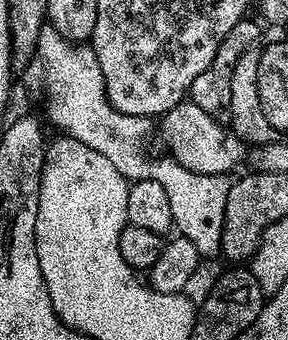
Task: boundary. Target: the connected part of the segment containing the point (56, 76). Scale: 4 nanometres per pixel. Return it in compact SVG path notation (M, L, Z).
M44 27L36 39L36 51L28 63L24 80L34 93L46 89L45 120L50 120L59 129L59 134L79 140L104 155L128 181L150 180L164 188L171 204L175 230L196 245L201 258L216 257L221 252L224 207L233 180L227 174L192 172L169 155L151 156L146 151L151 118L124 115L124 111L112 107L106 98L106 80L100 71L100 59L96 59L93 47L64 39L60 31Z

